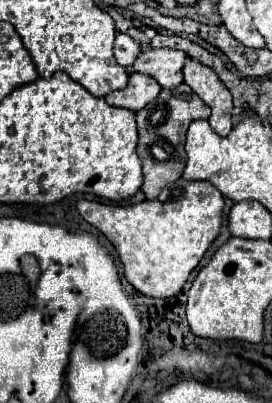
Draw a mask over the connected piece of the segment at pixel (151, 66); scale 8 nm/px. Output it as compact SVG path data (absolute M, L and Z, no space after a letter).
M150 49L134 61L134 71L152 75L162 87L176 89L182 83L182 67L186 53L178 49Z

